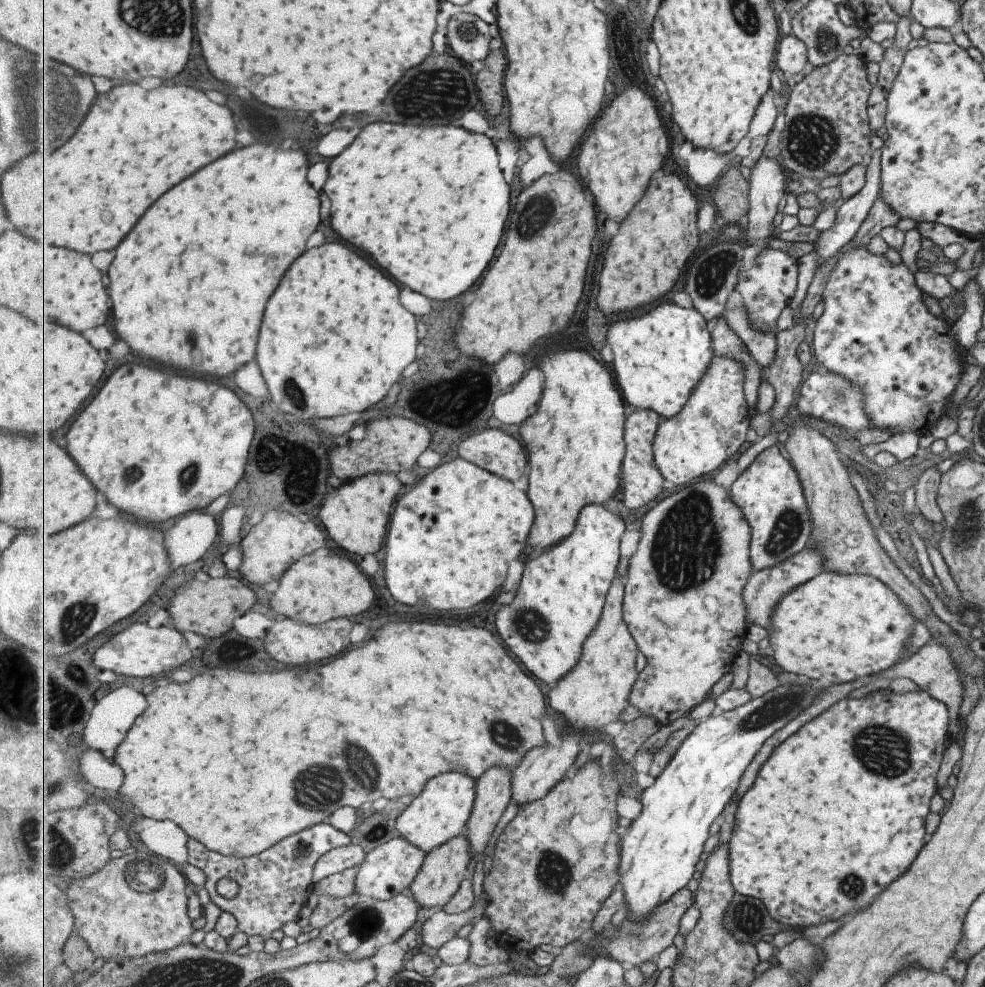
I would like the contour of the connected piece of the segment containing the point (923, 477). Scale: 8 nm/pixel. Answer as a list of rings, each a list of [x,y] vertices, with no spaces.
[[[936,466],[926,468],[916,480],[915,492],[913,492],[915,495],[914,506],[927,521],[930,523],[937,522],[937,524],[944,522],[941,511],[937,508],[935,502],[940,476],[941,474],[937,471]]]

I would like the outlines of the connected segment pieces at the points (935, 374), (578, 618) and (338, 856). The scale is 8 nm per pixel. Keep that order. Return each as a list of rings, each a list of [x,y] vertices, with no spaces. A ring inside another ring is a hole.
[[[860,247],[843,254],[828,277],[822,293],[823,311],[814,330],[814,356],[821,370],[841,375],[855,383],[862,390],[864,394],[864,411],[868,414],[870,428],[886,429],[888,432],[895,430],[896,434],[911,431],[917,433],[918,436],[925,434],[925,432],[930,432],[931,426],[940,417],[940,414],[943,413],[943,407],[949,398],[951,398],[951,393],[956,387],[964,364],[964,361],[959,360],[957,350],[955,350],[954,345],[959,344],[954,340],[950,327],[941,321],[939,317],[929,314],[928,307],[923,304],[922,294],[923,292],[915,285],[913,275],[902,262],[897,264],[897,266],[893,266],[885,260],[884,255],[872,256],[865,250],[865,247]]]
[[[589,505],[577,521],[575,532],[545,553],[529,554],[523,561],[524,570],[520,589],[514,601],[504,606],[495,616],[496,630],[503,642],[538,679],[550,687],[559,684],[577,665],[584,652],[585,641],[600,624],[609,591],[620,568],[620,546],[630,523],[625,512],[613,515],[606,506]]]
[[[355,843],[328,852],[317,861],[314,876],[315,884],[332,874],[347,869],[359,869],[364,863],[366,855],[365,849]]]

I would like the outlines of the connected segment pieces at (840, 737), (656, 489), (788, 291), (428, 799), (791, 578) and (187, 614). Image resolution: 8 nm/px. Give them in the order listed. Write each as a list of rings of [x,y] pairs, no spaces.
[[[889,689],[868,694],[860,699],[841,699],[830,708],[804,723],[783,744],[773,750],[761,772],[757,772],[755,786],[741,798],[738,806],[738,819],[734,837],[730,845],[730,863],[732,881],[737,893],[760,898],[770,910],[771,916],[781,924],[786,924],[802,931],[808,926],[849,918],[849,912],[857,912],[873,902],[873,898],[897,876],[901,876],[907,866],[913,862],[917,852],[923,848],[923,822],[927,816],[928,802],[936,792],[935,776],[941,764],[943,751],[949,745],[949,715],[945,705],[926,692],[897,694]]]
[[[637,409],[627,418],[625,425],[625,470],[622,474],[624,478],[622,497],[627,509],[637,510],[637,508],[647,506],[649,502],[659,498],[659,494],[663,492],[663,486],[668,486],[666,478],[663,478],[663,474],[656,463],[653,448],[661,422],[663,422],[663,418],[660,414],[647,409]]]
[[[773,248],[763,250],[752,262],[750,268],[741,272],[736,290],[741,294],[742,302],[756,329],[780,332],[778,320],[785,307],[791,302],[791,298],[795,296],[797,280],[799,280],[797,259],[783,250]]]
[[[443,773],[433,777],[423,792],[413,798],[397,819],[397,832],[407,842],[413,843],[413,846],[419,847],[427,854],[463,835],[468,820],[472,817],[473,805],[476,801],[476,782],[463,773]]]
[[[809,544],[797,556],[790,558],[787,562],[773,567],[756,571],[744,591],[744,599],[748,608],[747,620],[753,622],[768,631],[772,628],[772,621],[776,609],[784,597],[799,588],[804,582],[819,574],[822,570],[822,557]]]
[[[232,577],[210,578],[207,582],[189,582],[181,588],[169,608],[172,621],[183,632],[187,630],[201,634],[205,638],[217,638],[227,632],[234,632],[237,618],[251,611],[257,604],[257,594],[241,580]]]

